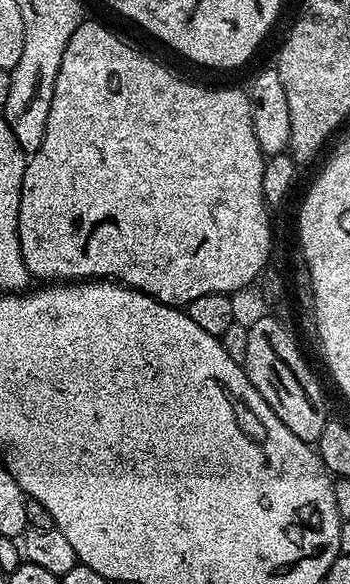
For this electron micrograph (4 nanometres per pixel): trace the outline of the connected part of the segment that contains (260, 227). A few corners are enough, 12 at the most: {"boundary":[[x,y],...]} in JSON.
{"boundary":[[100,22],[18,208],[48,284],[177,308],[272,250],[252,99]]}

